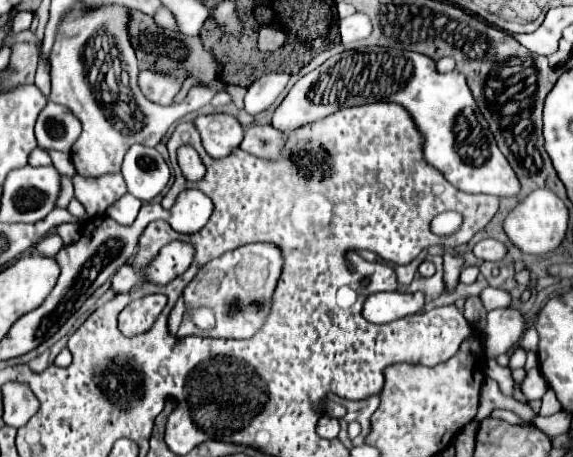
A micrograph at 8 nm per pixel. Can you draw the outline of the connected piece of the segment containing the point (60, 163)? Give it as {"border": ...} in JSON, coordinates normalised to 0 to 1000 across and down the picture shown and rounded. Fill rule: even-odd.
{"border":[[[86,333],[89,346],[92,346],[92,363],[117,389],[127,389],[131,385],[131,363],[127,363],[127,350],[120,337],[113,333]]]}

